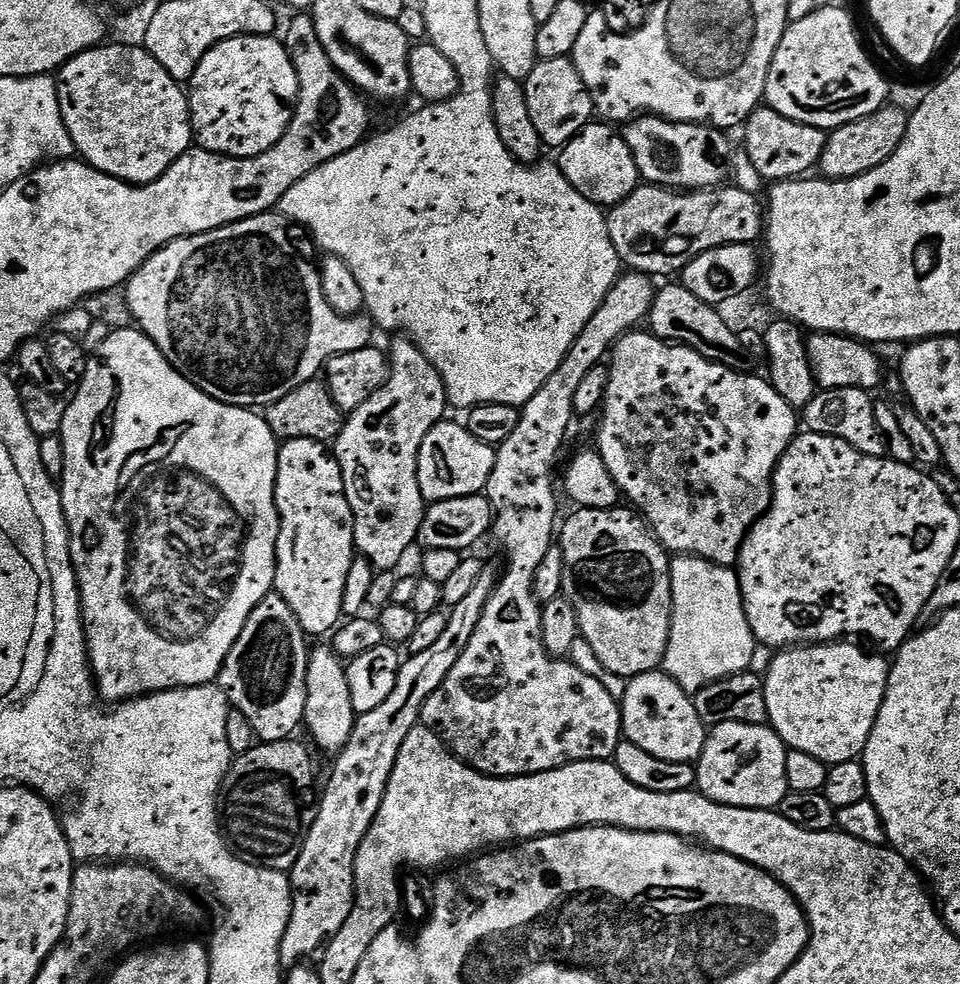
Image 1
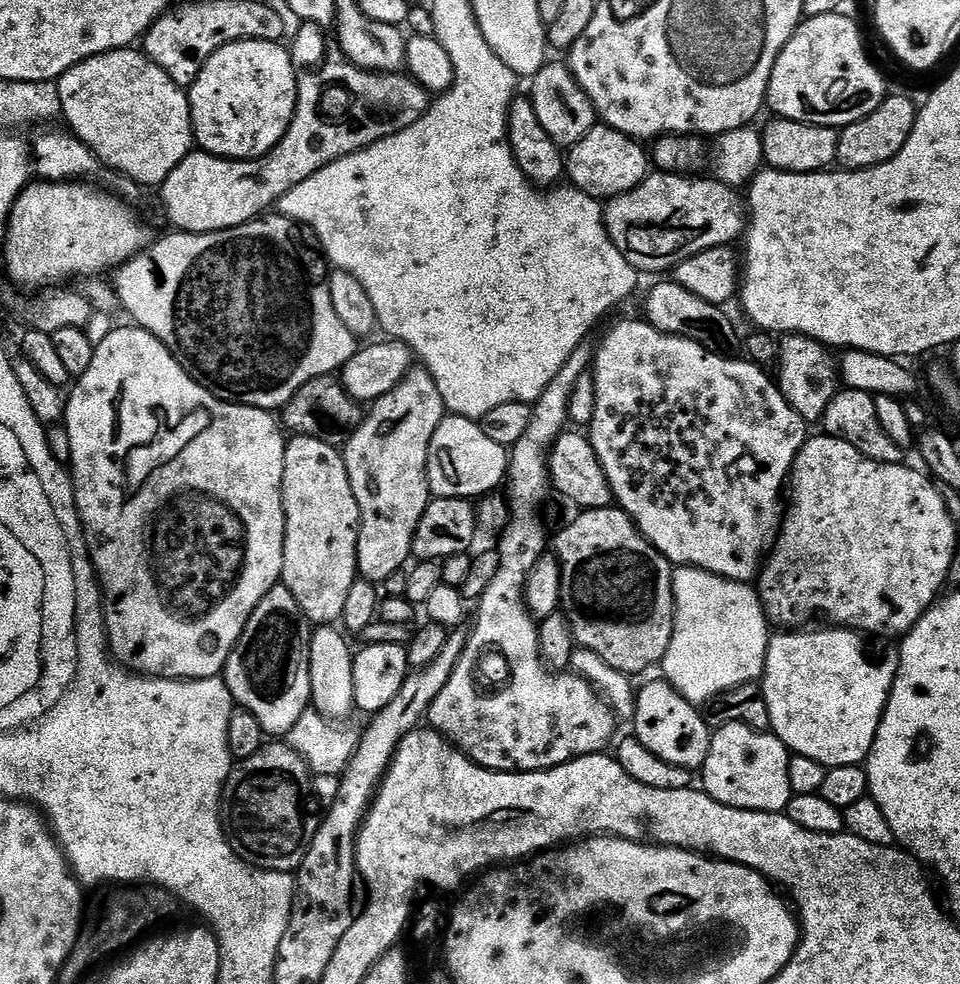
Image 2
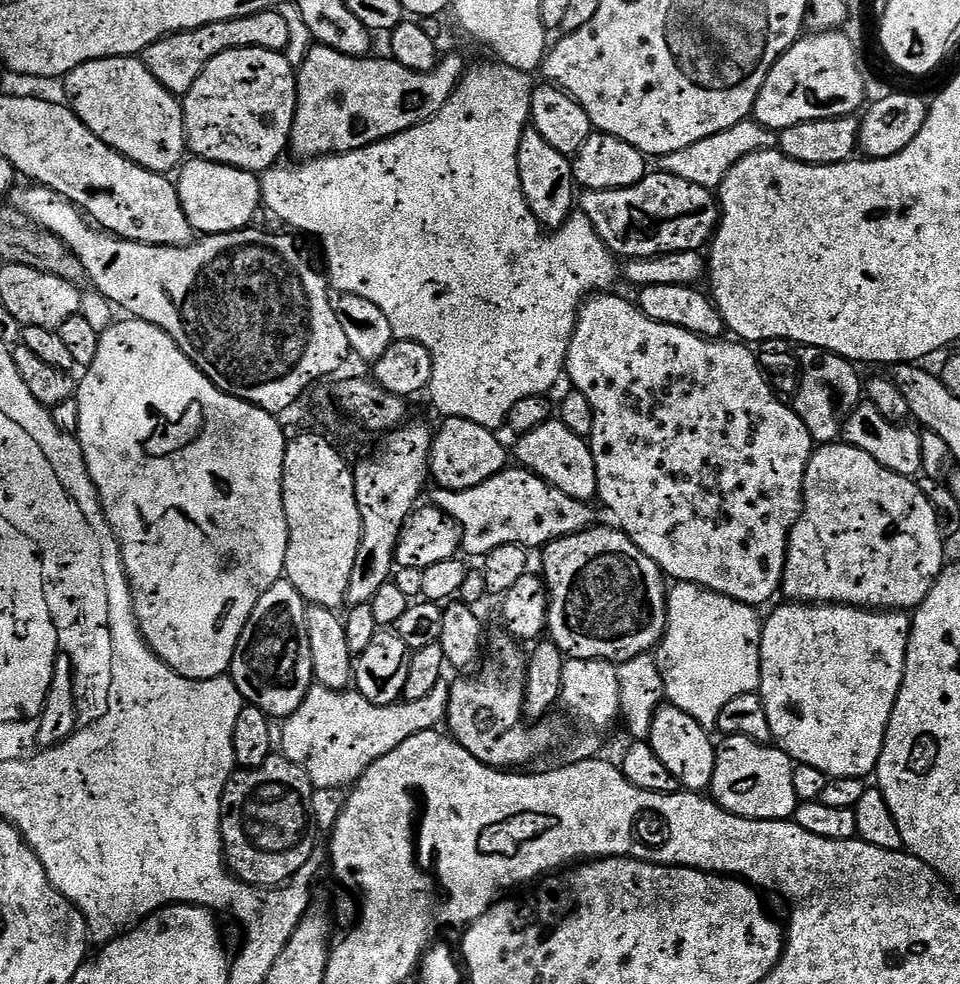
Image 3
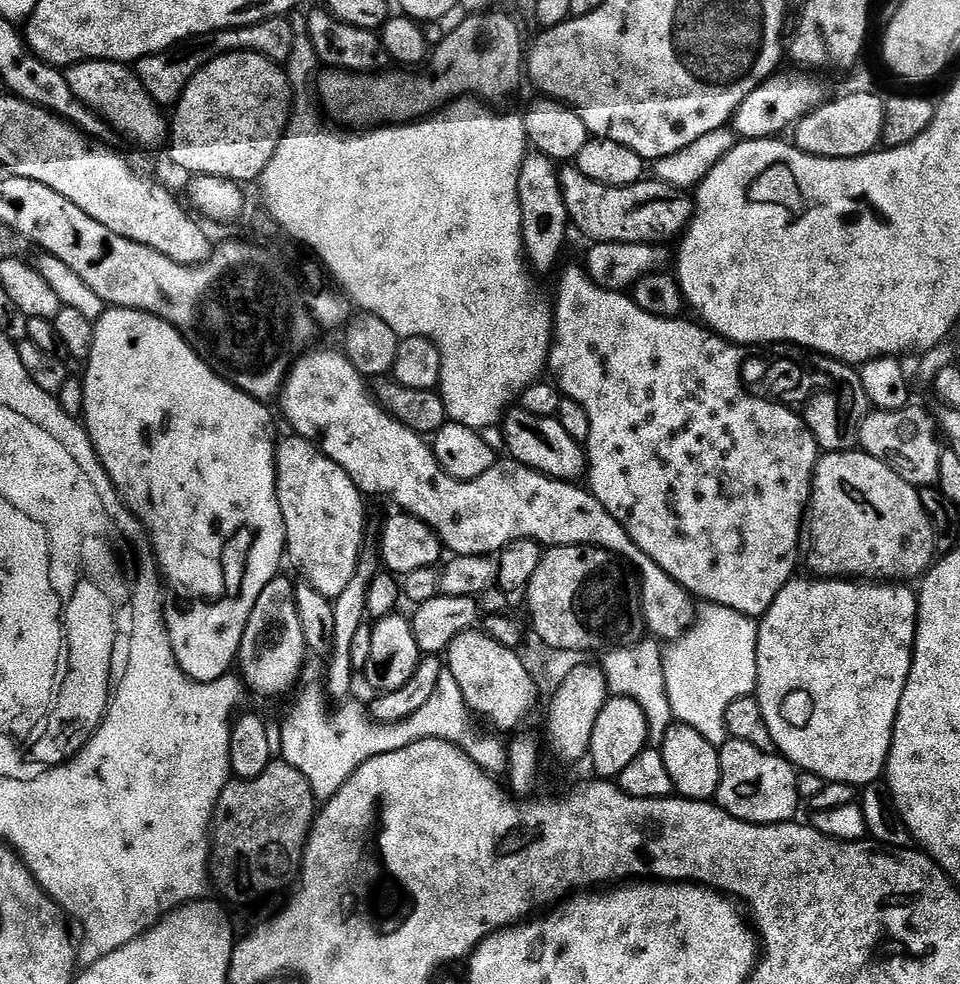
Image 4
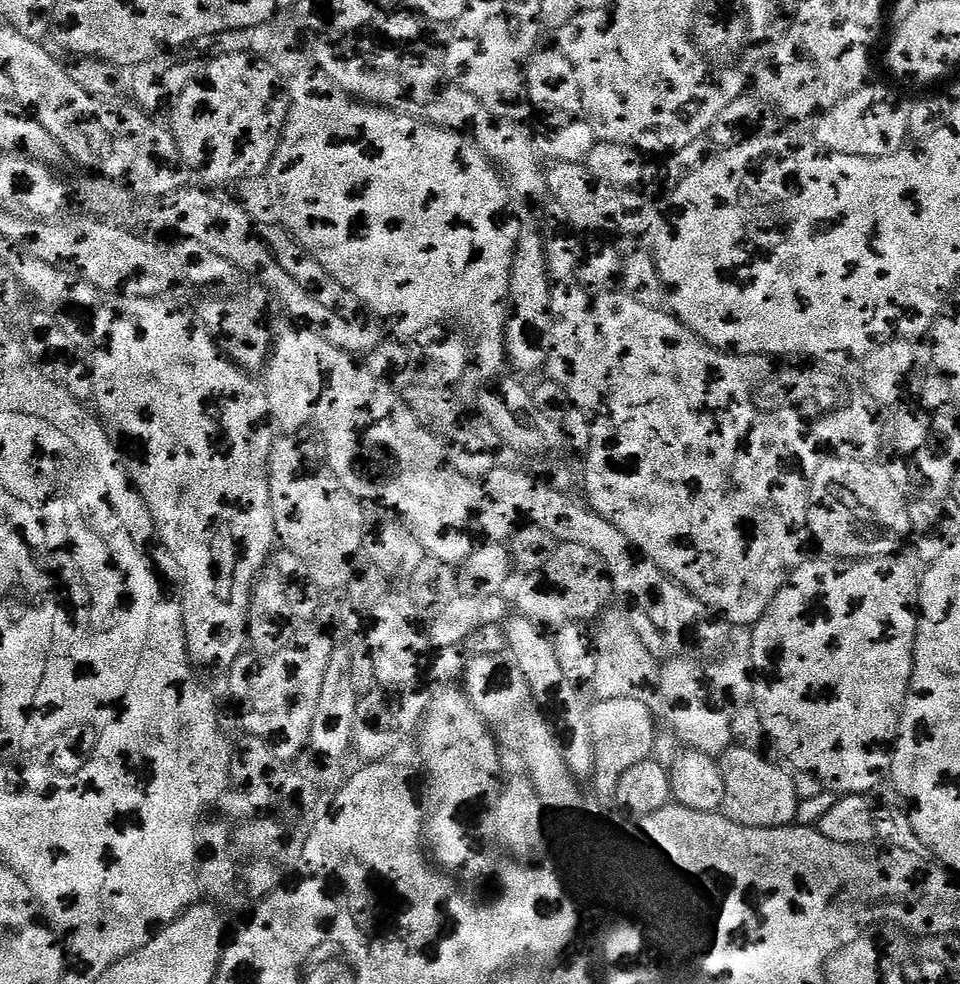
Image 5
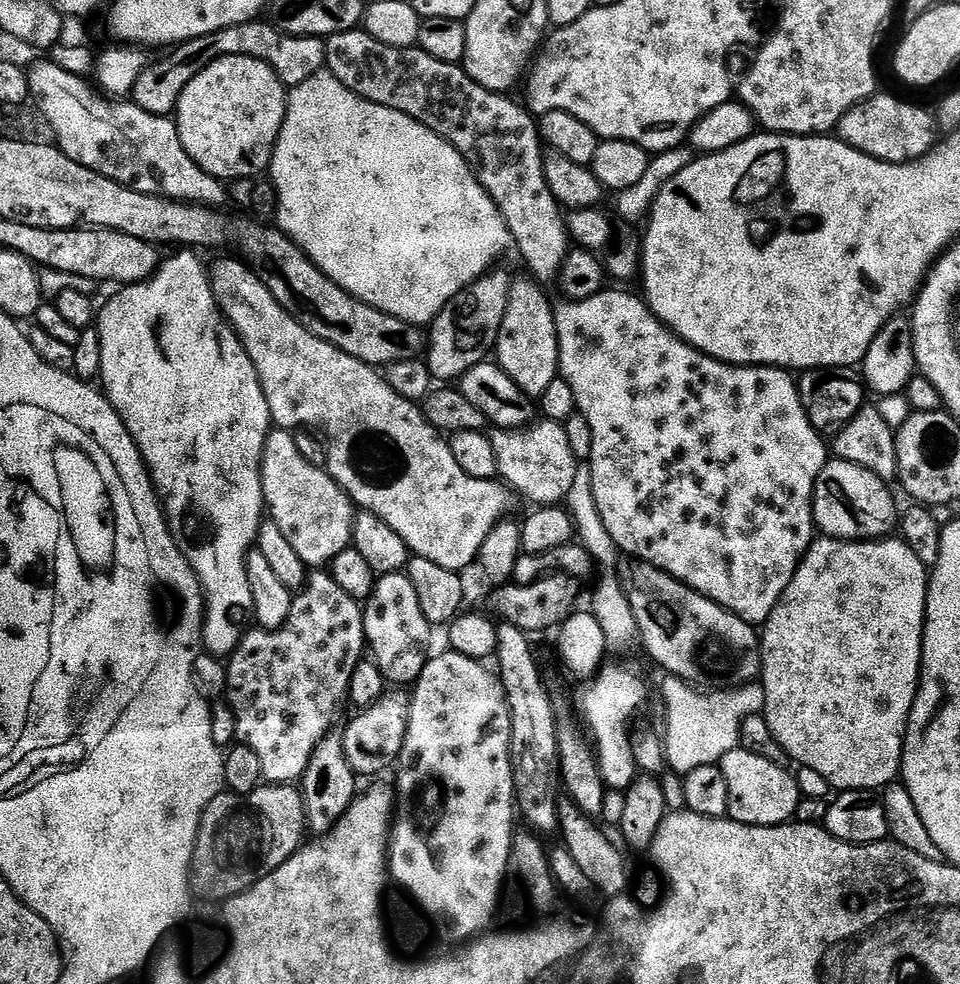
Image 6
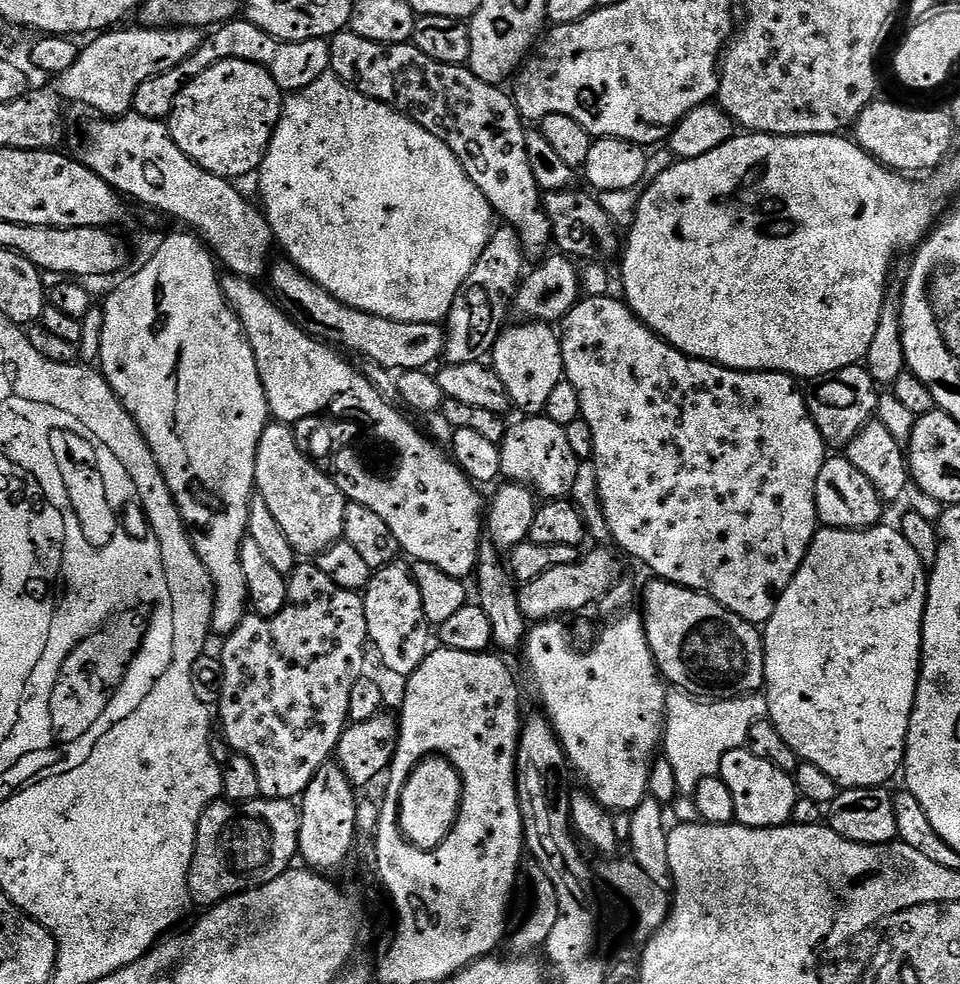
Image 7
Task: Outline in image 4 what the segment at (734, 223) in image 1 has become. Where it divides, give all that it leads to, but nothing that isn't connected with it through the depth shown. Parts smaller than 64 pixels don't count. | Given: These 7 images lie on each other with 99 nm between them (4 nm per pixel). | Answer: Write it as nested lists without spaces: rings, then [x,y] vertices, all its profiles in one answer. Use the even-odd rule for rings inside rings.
[[[564,166],[559,169],[560,174],[560,189],[562,190],[562,194],[564,195],[564,205],[566,206],[566,210],[568,211],[568,218],[573,229],[576,228],[581,232],[584,236],[589,236],[589,241],[601,244],[602,242],[638,242],[639,244],[646,244],[652,241],[655,241],[656,236],[676,236],[679,237],[681,233],[683,233],[684,229],[687,228],[688,222],[690,219],[690,196],[687,191],[672,188],[668,184],[664,184],[662,181],[657,180],[655,178],[645,178],[643,180],[639,180],[636,184],[631,184],[630,186],[626,186],[625,188],[608,188],[605,184],[599,184],[598,182],[594,182],[590,178],[586,178],[586,174],[582,174],[578,171],[574,166]]]

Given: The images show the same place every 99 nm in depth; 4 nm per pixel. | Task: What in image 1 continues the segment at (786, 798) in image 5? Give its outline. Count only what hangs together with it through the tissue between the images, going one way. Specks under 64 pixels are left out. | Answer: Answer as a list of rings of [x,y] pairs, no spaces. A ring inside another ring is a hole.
[[[722,722],[707,733],[704,749],[696,769],[695,787],[714,802],[731,808],[766,808],[779,809],[782,798],[788,796],[786,782],[786,758],[789,749],[784,739],[768,724],[747,724],[746,722]]]

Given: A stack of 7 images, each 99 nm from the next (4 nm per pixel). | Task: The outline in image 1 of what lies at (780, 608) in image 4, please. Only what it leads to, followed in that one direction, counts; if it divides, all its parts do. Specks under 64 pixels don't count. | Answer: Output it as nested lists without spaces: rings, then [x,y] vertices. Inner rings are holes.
[[[829,642],[827,644],[805,644],[803,646],[789,646],[777,651],[776,656],[768,664],[768,676],[763,677],[764,693],[766,694],[766,710],[768,711],[768,724],[774,731],[784,739],[785,745],[791,751],[802,754],[814,754],[822,763],[829,766],[838,762],[850,762],[860,760],[864,755],[864,747],[870,738],[870,730],[874,730],[874,722],[878,718],[878,710],[884,701],[884,695],[888,689],[888,673],[890,671],[889,661],[880,656],[867,656],[856,642]]]

